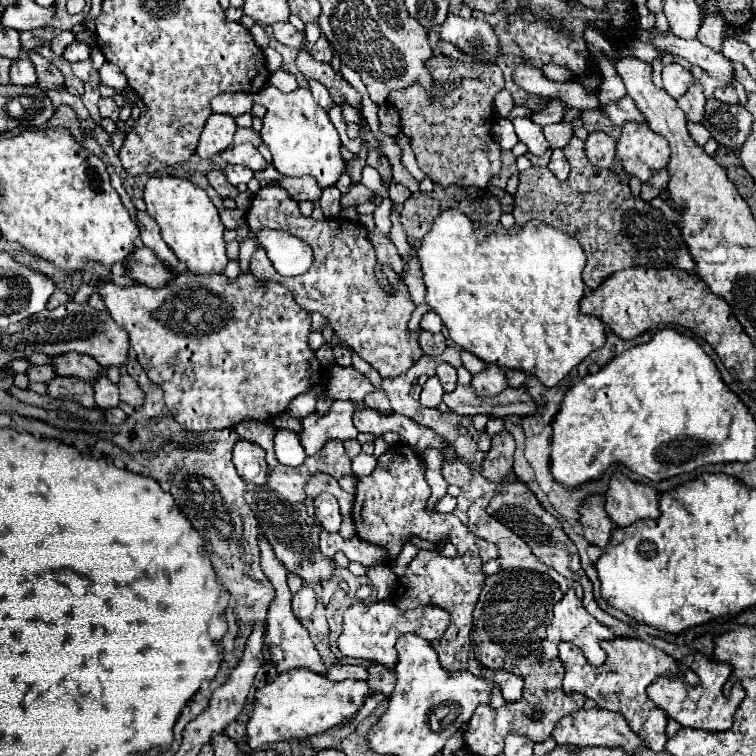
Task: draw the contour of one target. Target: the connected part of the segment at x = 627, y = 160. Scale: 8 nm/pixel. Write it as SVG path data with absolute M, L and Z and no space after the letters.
M625 124L621 138L617 142L619 160L623 160L623 170L647 180L653 172L661 170L669 162L669 144L663 136L655 134L645 124Z

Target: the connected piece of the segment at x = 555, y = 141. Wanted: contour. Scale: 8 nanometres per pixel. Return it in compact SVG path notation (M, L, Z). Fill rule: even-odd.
M549 124L543 127L543 132L551 148L563 148L573 136L571 124Z

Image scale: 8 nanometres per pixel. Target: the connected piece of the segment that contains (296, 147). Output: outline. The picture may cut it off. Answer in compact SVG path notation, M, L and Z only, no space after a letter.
M267 82L253 94L253 102L267 108L263 116L261 140L273 154L273 166L285 176L311 174L317 178L321 188L333 186L345 168L341 158L341 140L329 120L329 114L313 100L311 92L307 88L297 88L283 94L279 88Z

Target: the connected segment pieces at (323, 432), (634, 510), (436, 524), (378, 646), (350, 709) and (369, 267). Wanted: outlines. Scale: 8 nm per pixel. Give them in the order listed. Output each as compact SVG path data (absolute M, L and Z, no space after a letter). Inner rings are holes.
M335 400L331 404L331 410L325 416L311 414L303 418L303 432L299 434L301 444L305 452L311 456L319 452L319 448L329 440L349 440L357 438L357 428L353 426L353 416L359 406L365 406L365 402L355 400Z
M615 472L609 480L605 500L605 510L617 526L629 526L635 520L659 516L657 490L643 482L633 482L621 472Z
M399 442L399 444L391 444L387 448L387 452L377 458L377 466L375 466L375 470L369 476L357 476L355 478L357 480L357 490L355 490L355 504L353 504L353 522L355 522L355 528L357 528L357 536L361 540L365 540L365 542L383 546L387 550L387 554L391 556L391 560L397 558L397 554L401 552L403 544L411 536L419 536L419 538L429 540L433 544L451 542L457 548L459 554L465 554L469 550L469 552L479 554L483 562L495 560L497 554L499 554L499 548L495 548L495 544L491 544L487 540L479 540L479 536L471 536L471 532L467 532L467 526L457 516L441 514L441 512L429 514L425 510L427 500L431 496L431 488L429 488L429 484L425 480L425 470L427 470L427 464L423 462L421 454L411 450L411 446Z
M391 600L381 602L357 602L343 614L343 632L337 640L337 646L343 656L351 658L363 658L363 660L375 660L379 664L385 664L387 668L395 668L397 664L397 650L395 642L403 634L419 634L425 640L437 640L445 634L449 626L449 614L443 608L437 606L423 606L417 610L401 610L395 608Z
M293 668L287 672L281 672L273 682L265 684L263 688L257 690L255 696L255 710L249 718L247 724L247 744L251 750L259 750L265 744L275 744L281 740L299 740L305 736L313 736L319 732L325 732L345 720L349 720L351 716L355 716L355 712L365 704L365 698L371 694L371 690L367 688L367 682L363 680L341 680L341 682L333 682L325 676L319 676L317 672L311 672L307 668Z
M265 186L265 188L261 188L261 190L259 190L259 192L257 192L257 194L255 194L255 198L253 198L253 202L251 202L251 206L249 206L249 210L247 210L247 216L245 216L245 218L247 218L247 226L249 226L249 230L251 230L251 232L253 232L253 234L255 234L255 232L259 232L259 230L265 230L265 228L275 228L275 230L283 230L283 232L291 232L291 234L293 234L293 236L297 236L297 238L301 238L301 240L303 240L303 242L307 242L307 244L309 244L309 246L311 246L311 248L313 248L313 264L311 264L311 268L309 268L309 270L307 270L307 272L305 272L305 274L301 274L301 276L293 276L293 278L285 278L285 276L279 276L279 272L275 272L275 268L273 268L273 266L271 266L271 260L267 260L267 252L263 252L263 248L257 248L257 250L255 250L255 254L253 254L253 258L251 258L251 274L253 274L253 276L255 276L255 278L257 278L257 280L263 280L263 284L269 284L269 282L279 282L279 284L283 284L283 286L285 286L285 288L287 288L287 290L289 290L289 292L291 292L291 294L293 294L293 296L295 296L295 302L297 302L297 304L299 304L299 306L301 306L301 308L303 308L303 310L307 310L307 312L309 312L309 314L311 314L311 312L319 312L319 314L321 314L321 316L325 316L325 318L327 318L327 320L329 320L329 324L331 324L331 328L333 328L333 330L335 330L335 332L337 332L337 334L339 334L339 336L341 336L341 340L345 340L345 342L347 342L347 344L349 344L349 346L351 346L351 348L353 348L353 350L355 350L355 352L357 352L357 354L359 354L359 356L361 356L361 358L363 358L363 360L365 360L365 362L369 362L369 364L371 364L371 366L373 366L373 368L375 368L375 370L379 370L379 374L381 374L381 376L397 376L397 374L403 374L403 372L405 372L405 370L409 370L409 368L411 368L411 366L413 366L413 364L415 364L415 362L417 362L417 360L419 360L419 358L421 358L421 356L423 356L423 352L421 352L421 348L419 348L419 342L417 342L417 336L419 336L419 334L409 334L409 332L407 332L407 322L409 322L409 318L411 318L411 312L413 312L413 310L415 310L415 306L413 306L413 302L411 302L411 296L409 296L409 292L407 292L407 286L405 286L405 284L403 284L403 280L401 280L401 278L399 278L399 276L397 276L397 274L395 274L395 272L393 272L393 270L391 270L391 268L389 268L389 266L379 266L379 262L377 262L377 256L375 256L375 250L373 250L373 244L371 244L371 242L369 242L369 238L367 238L367 230L365 230L365 228L363 228L363 226L361 226L361 224L357 224L357 222L355 222L355 226L353 226L353 222L349 222L349 220L341 220L341 218L333 218L333 220L323 220L323 222L317 222L317 220L313 220L313 218L305 218L305 216L303 216L303 214L301 214L301 212L299 212L299 206L297 206L297 202L295 202L295 200L291 200L291 196L287 196L287 192L283 192L283 188L279 188L279 186ZM377 266L379 266L379 268L381 268L381 272L383 272L383 276L385 276L385 278L387 278L387 282L389 282L389 286L391 286L391 292L385 292L385 288L383 288L383 286L381 286L381 284L379 284L379 280L377 280L377 276L375 276L375 268L377 268Z

